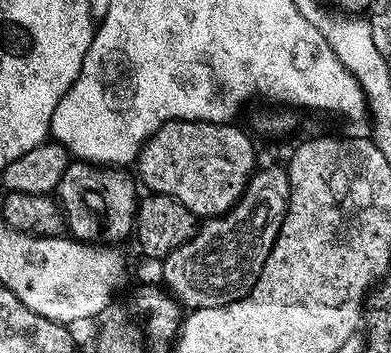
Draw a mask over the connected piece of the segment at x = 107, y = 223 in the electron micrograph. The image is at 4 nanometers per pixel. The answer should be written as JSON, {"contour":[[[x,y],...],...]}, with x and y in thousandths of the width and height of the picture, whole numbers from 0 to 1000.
{"contour":[[[184,456],[174,479],[164,479],[164,501],[153,513],[143,552],[164,601],[164,643],[187,674],[202,683],[228,683],[240,694],[302,694],[309,677],[332,677],[343,652],[343,620],[353,609],[358,572],[355,521],[330,482],[248,462]]]}

